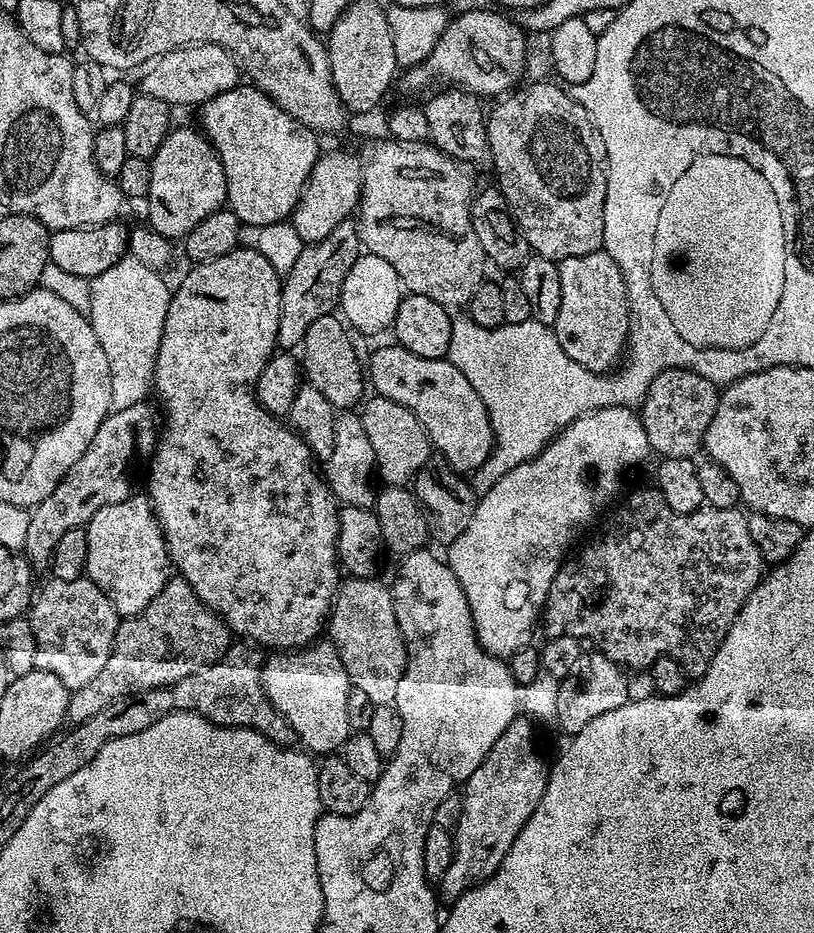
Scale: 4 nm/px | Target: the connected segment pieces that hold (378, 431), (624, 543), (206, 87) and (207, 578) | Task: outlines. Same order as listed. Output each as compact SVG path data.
M375 394L363 401L358 414L362 418L362 426L366 426L366 438L370 438L370 446L374 446L375 471L379 479L381 476L383 483L388 486L407 485L429 463L428 436L418 418L414 418L406 406L398 406L398 402L390 402L390 398Z
M649 486L644 490L636 490L632 494L628 495L622 502L622 504L618 505L615 509L615 506L605 515L606 520L601 519L599 521L600 526L597 528L596 532L591 536L590 540L587 542L586 546L579 552L577 558L569 557L560 567L559 571L556 572L556 576L554 578L554 582L551 583L551 588L547 594L547 602L542 605L542 628L544 624L544 630L546 633L545 637L547 639L552 639L554 637L574 637L579 640L590 640L593 644L593 647L596 647L604 656L610 658L616 664L619 664L621 667L630 669L631 668L644 668L644 670L649 669L652 664L662 656L668 656L674 658L679 665L683 666L685 673L692 678L699 678L704 675L706 669L708 669L709 662L712 661L714 653L718 650L718 646L721 641L724 640L724 636L732 624L732 620L740 611L742 605L744 605L745 599L749 596L749 594L756 588L756 585L760 583L764 576L764 569L762 570L762 566L764 567L764 559L761 552L758 550L757 546L754 545L753 539L750 538L749 532L749 524L747 515L745 513L741 513L737 507L728 508L728 509L720 509L716 507L709 506L705 504L703 507L699 508L696 511L692 511L690 514L682 515L678 514L676 511L672 510L670 506L666 505L665 499L662 498L659 489L655 487Z
M186 44L159 57L148 70L138 83L139 95L162 98L162 102L169 106L202 105L210 98L237 87L242 80L242 69L236 57L220 44Z
M237 246L233 252L226 254L222 258L214 258L205 264L197 264L189 267L188 273L180 280L180 285L175 285L172 292L172 301L170 302L170 310L166 310L166 326L162 326L162 342L158 346L158 354L156 355L156 365L152 371L152 385L154 389L154 396L156 392L155 403L160 403L159 411L162 413L162 431L159 433L158 439L155 441L154 447L151 449L152 461L148 464L148 489L146 495L149 502L152 503L152 512L156 516L156 520L160 523L160 529L164 531L164 541L168 547L168 559L171 567L189 584L194 590L194 594L198 594L201 602L209 608L210 611L216 613L225 624L228 625L229 633L238 635L245 641L251 642L253 645L259 646L261 649L267 650L295 650L303 648L315 641L316 636L321 635L322 629L325 627L326 621L332 611L332 602L336 599L336 590L342 580L342 572L338 567L338 557L336 554L336 534L338 530L338 522L336 517L338 515L338 504L331 492L328 491L328 485L322 479L321 473L312 469L314 465L314 457L312 451L304 444L303 440L296 435L295 431L283 419L277 418L271 412L267 412L261 406L259 400L256 399L256 383L262 374L262 370L266 366L266 362L277 351L278 345L276 342L276 335L278 334L278 318L280 317L280 286L282 283L281 273L274 270L274 266L270 266L270 262L266 262L266 258L262 258L262 254L257 252L255 247Z

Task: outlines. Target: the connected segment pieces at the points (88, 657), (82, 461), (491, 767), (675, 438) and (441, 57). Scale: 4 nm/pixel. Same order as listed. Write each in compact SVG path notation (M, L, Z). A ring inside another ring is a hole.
M49 579L44 589L35 593L30 605L30 623L36 639L36 668L62 678L62 686L75 690L94 682L106 658L110 658L121 617L116 607L94 581Z
M141 402L126 410L109 412L102 426L98 426L98 434L94 434L90 446L86 446L86 454L66 470L56 489L31 509L22 555L33 569L47 569L51 565L54 550L66 530L84 528L102 506L117 504L133 495L134 488L128 481L128 459L136 448L136 428L140 431L140 444L145 450L153 447L158 436L158 416L153 405L149 404Z
M528 718L510 722L510 726L502 730L502 738L498 738L490 754L486 754L482 766L462 785L464 805L454 829L456 844L454 840L454 851L444 875L438 880L439 895L443 899L445 896L448 902L456 901L462 893L495 874L498 866L502 866L502 858L506 858L514 846L514 838L518 838L522 826L526 826L538 802L542 802L550 768L547 763L544 765L536 749L536 732L532 727L533 721Z
M667 368L650 382L644 403L638 409L646 430L649 449L660 458L692 458L701 451L704 435L716 413L720 401L717 385L694 374L694 370Z
M485 6L453 15L431 54L421 64L403 73L405 86L412 92L427 93L427 88L437 80L440 86L462 88L480 98L500 98L511 93L521 83L519 80L528 64L529 37L511 17L498 10L489 10Z

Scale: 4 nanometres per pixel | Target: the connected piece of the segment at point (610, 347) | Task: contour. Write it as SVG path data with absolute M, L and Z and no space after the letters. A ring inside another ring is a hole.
M603 250L566 258L559 261L559 266L562 306L558 306L558 318L554 325L558 346L562 346L562 350L578 362L578 366L586 366L586 370L591 372L611 373L621 363L628 342L628 287L622 278L622 270L618 270L618 262L614 262L614 258Z

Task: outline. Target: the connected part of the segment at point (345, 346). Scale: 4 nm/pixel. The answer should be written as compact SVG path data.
M339 315L323 316L310 322L310 330L306 330L302 345L302 372L307 383L313 384L336 410L355 409L366 396L366 372L362 360L356 357L356 348L347 331L349 329Z

